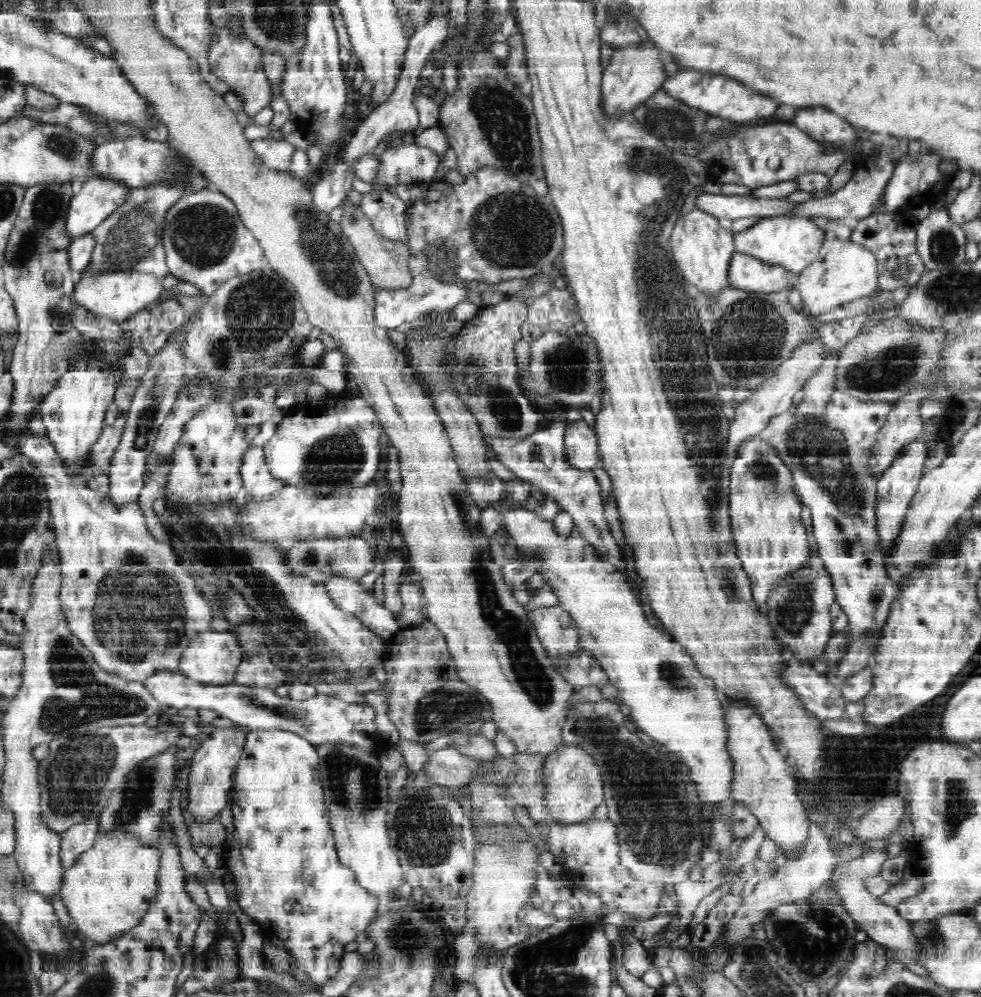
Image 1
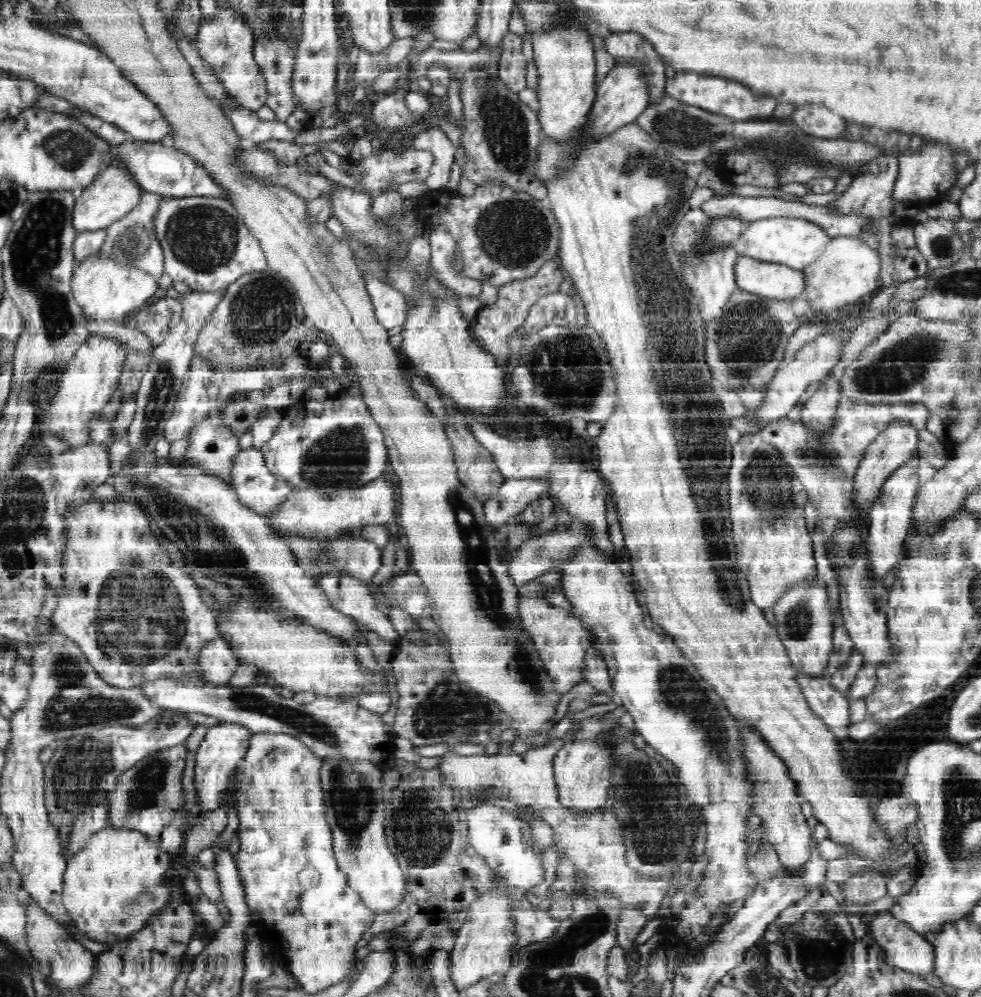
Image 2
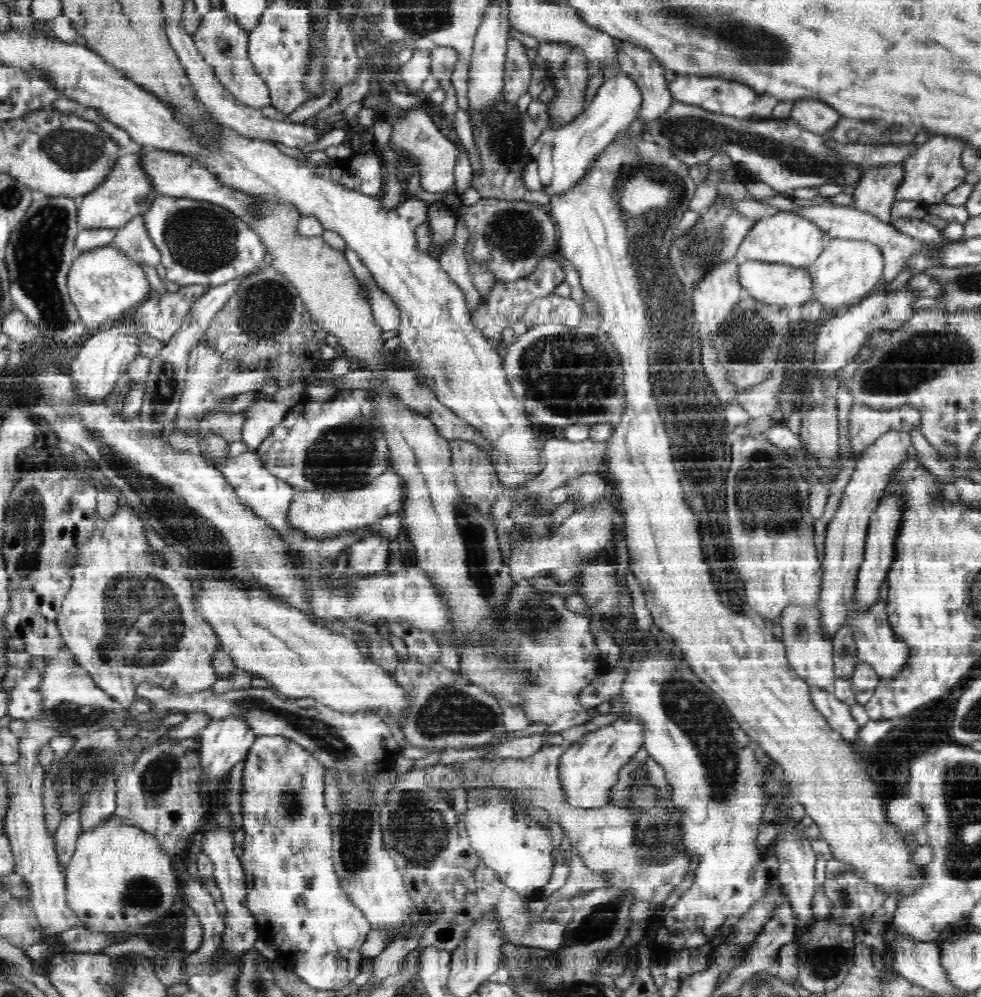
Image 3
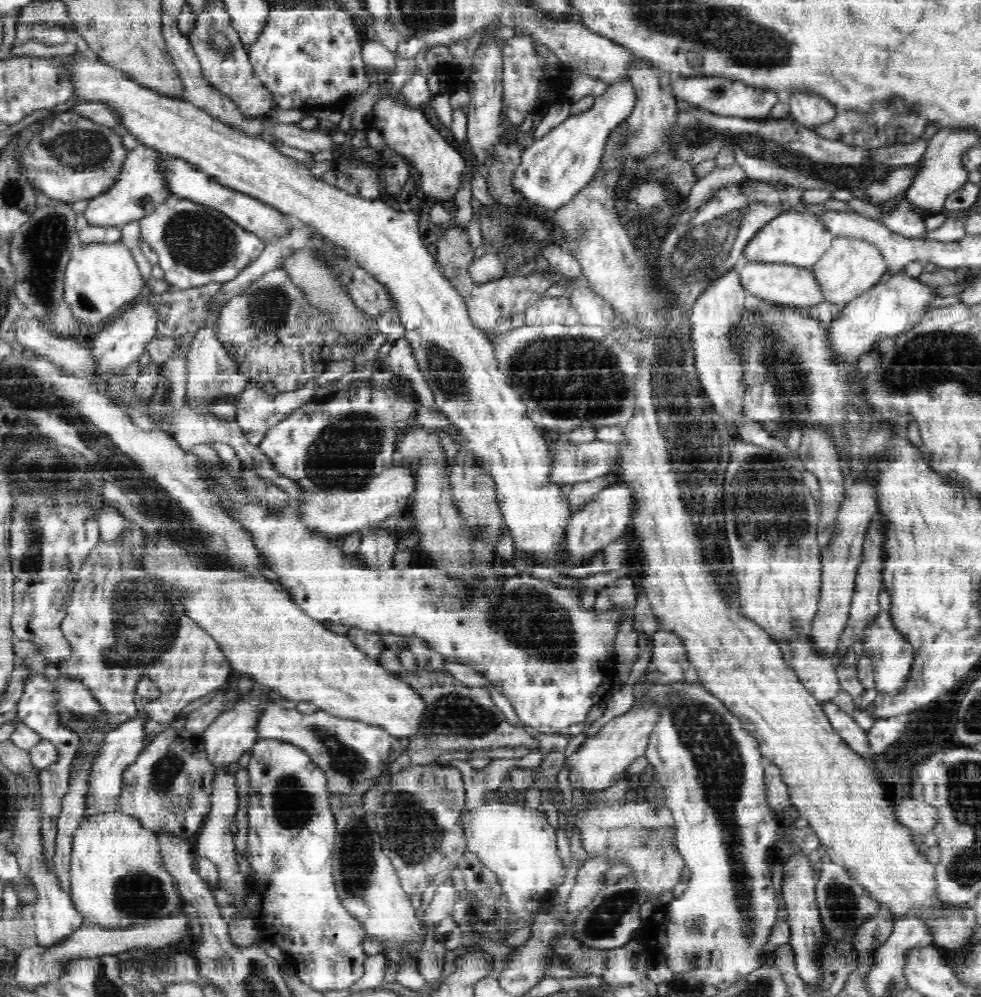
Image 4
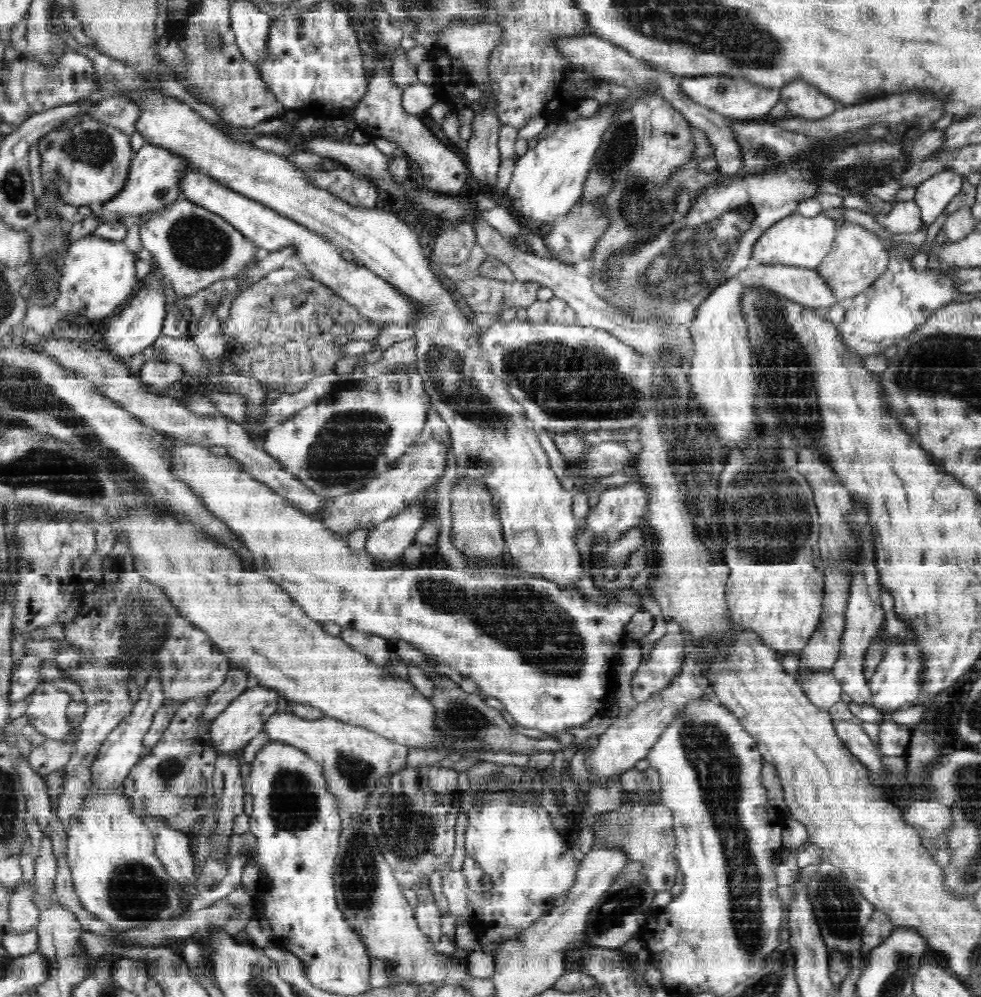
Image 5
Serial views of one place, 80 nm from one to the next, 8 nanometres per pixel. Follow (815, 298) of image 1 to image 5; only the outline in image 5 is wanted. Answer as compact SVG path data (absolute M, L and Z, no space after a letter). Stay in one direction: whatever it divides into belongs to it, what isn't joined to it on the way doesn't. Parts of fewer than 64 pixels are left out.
M842 223L835 228L834 242L815 270L826 281L830 291L834 291L836 300L839 301L864 292L881 274L886 272L888 265L888 251L878 236L863 226Z

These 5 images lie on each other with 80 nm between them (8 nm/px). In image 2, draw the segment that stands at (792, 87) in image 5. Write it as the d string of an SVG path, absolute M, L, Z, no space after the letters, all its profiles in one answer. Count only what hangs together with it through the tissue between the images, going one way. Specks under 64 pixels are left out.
M806 104L796 106L796 111L791 116L793 121L806 136L819 139L840 139L847 134L846 120L842 116L822 108L822 104Z

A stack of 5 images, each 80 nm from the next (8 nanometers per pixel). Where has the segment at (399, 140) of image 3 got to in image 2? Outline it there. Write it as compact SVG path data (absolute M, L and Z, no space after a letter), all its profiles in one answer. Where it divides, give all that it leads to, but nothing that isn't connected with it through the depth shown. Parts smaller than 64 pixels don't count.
M426 126L412 136L411 147L429 150L433 156L430 174L425 178L428 188L443 188L450 180L455 148L448 136L439 127Z

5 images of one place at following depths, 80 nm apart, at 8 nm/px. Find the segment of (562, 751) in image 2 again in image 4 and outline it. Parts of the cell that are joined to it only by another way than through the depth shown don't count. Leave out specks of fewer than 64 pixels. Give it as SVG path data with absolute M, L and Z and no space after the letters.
M655 706L631 708L602 726L574 756L568 758L570 778L572 782L576 782L574 788L584 788L584 792L592 796L592 792L604 790L624 778L628 766L636 758L645 756L647 741L650 740L651 728L657 721L658 713L659 710Z

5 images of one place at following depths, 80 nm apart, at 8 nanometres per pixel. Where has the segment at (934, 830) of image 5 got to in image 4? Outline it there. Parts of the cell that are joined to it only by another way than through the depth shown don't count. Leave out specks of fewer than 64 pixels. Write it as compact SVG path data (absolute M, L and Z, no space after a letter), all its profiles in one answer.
M917 798L904 799L894 806L897 821L908 827L912 834L929 833L936 824L936 815L930 804Z

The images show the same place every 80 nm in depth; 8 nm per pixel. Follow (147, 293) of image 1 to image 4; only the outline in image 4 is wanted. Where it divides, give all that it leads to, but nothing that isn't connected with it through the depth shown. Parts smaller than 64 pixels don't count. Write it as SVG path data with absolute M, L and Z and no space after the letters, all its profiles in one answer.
M121 240L79 244L65 268L63 300L80 322L95 330L98 322L110 320L118 308L128 306L140 294L142 279L132 253Z

